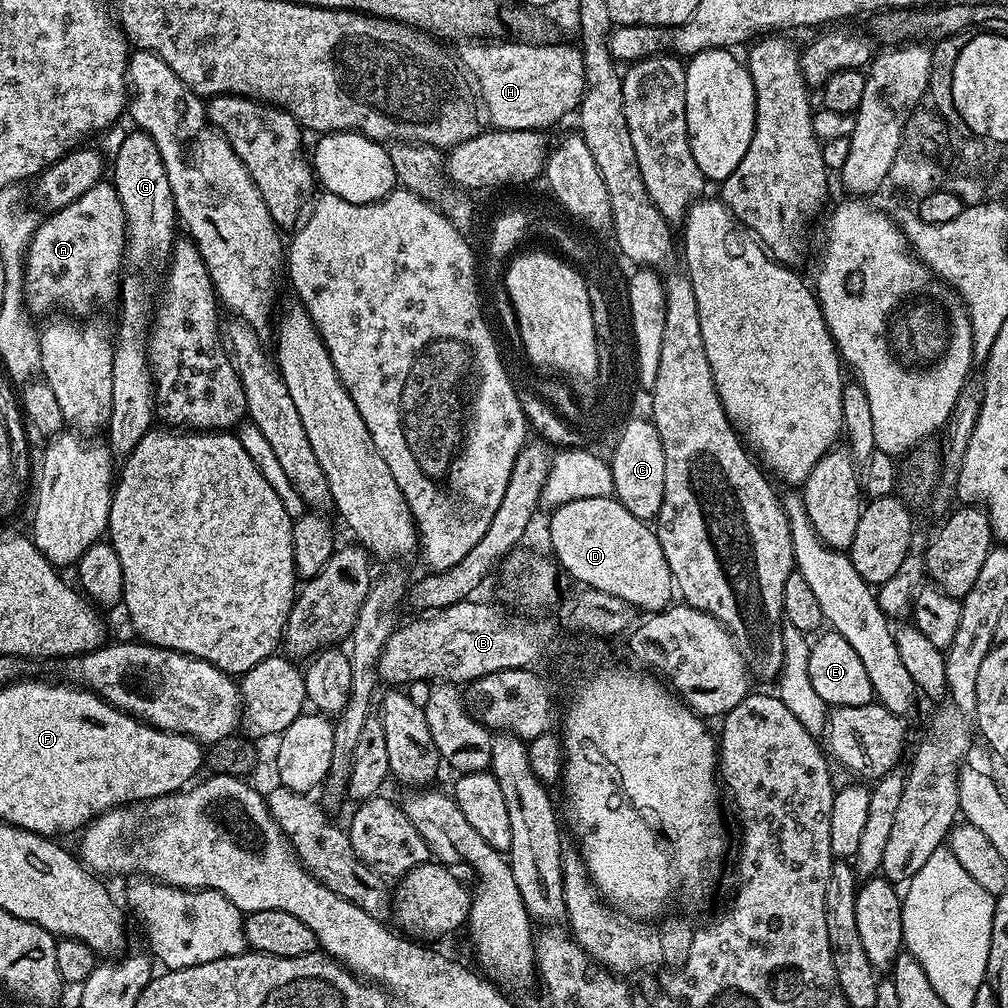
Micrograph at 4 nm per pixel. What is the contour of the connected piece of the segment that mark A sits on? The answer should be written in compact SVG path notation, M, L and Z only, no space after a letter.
M98 183L64 209L45 215L28 244L24 270L24 302L29 313L48 312L67 296L68 308L76 318L88 318L95 308L115 305L125 271L125 219L113 185Z

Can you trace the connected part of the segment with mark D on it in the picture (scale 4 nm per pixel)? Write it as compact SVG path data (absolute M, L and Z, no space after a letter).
M615 495L578 498L574 502L566 502L551 509L549 516L552 516L548 520L548 540L552 543L553 552L551 555L563 571L565 568L580 583L577 585L593 588L614 598L622 598L622 602L644 614L662 612L673 603L674 581L666 562L666 554L662 554L662 546L656 537L655 527L634 518L634 514L630 514L630 510L626 510L626 506L622 506Z

